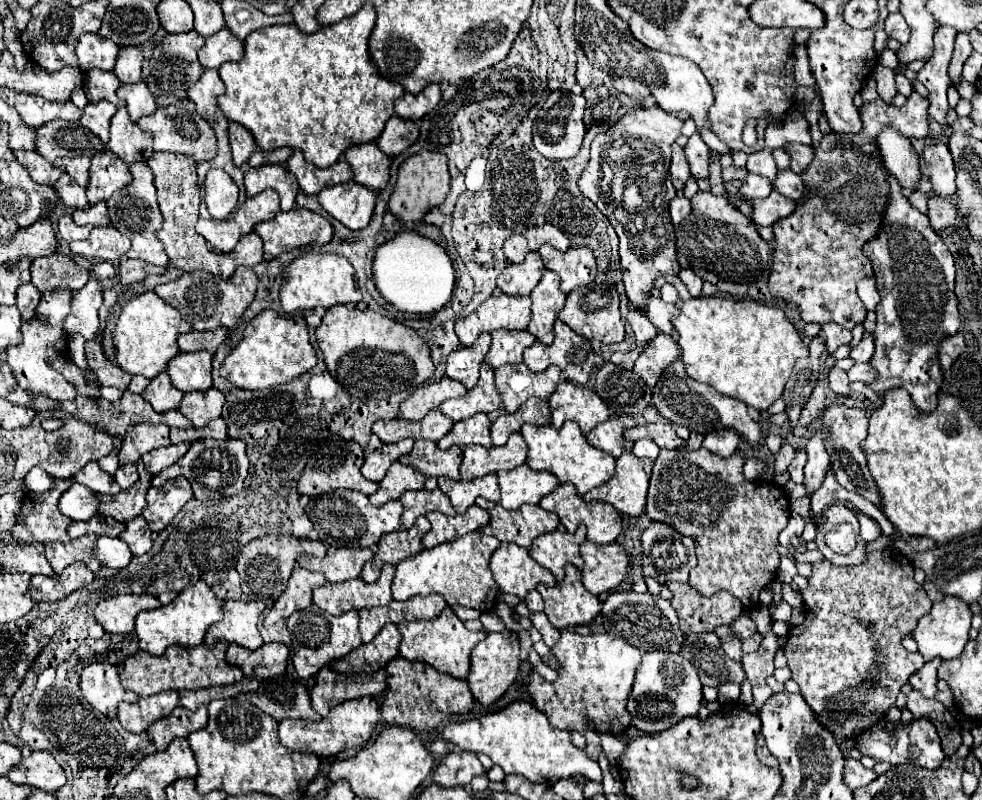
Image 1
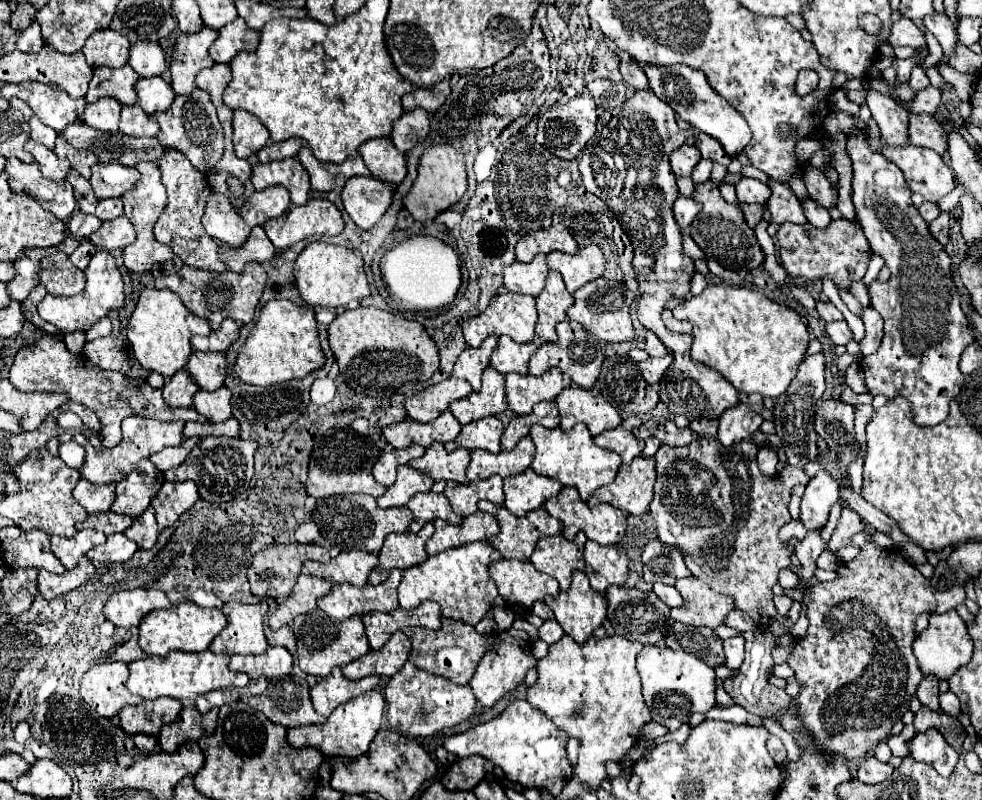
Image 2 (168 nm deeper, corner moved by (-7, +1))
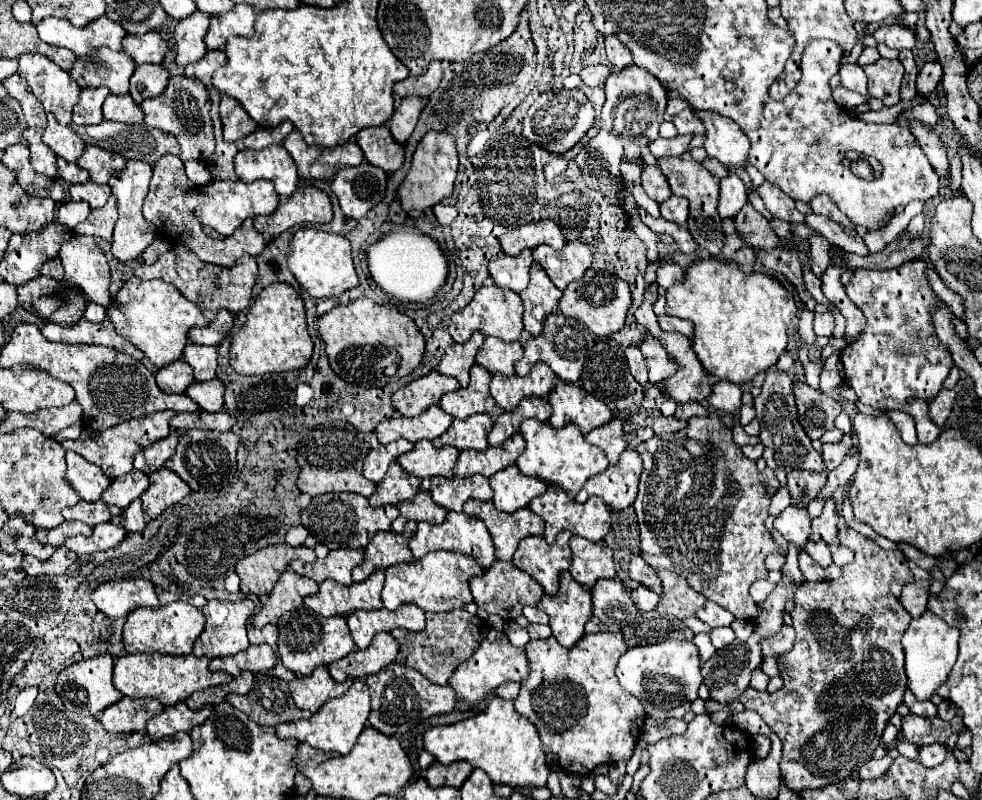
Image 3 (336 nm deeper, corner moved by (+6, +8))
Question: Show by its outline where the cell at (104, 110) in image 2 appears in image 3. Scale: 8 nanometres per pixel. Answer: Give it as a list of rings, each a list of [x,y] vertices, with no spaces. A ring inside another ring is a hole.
[[[100,86],[100,88],[84,88],[80,92],[80,100],[78,104],[74,106],[74,124],[82,124],[82,126],[88,126],[88,124],[98,124],[104,120],[102,116],[102,102],[106,100],[106,96],[110,94],[110,90],[106,86]]]

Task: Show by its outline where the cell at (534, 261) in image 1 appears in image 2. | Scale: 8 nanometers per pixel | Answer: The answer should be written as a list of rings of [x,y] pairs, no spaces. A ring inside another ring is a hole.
[[[537,255],[533,261],[529,263],[511,263],[509,267],[505,267],[505,287],[513,293],[523,293],[523,295],[531,295],[537,297],[543,287],[545,287],[545,279],[549,273],[549,267],[545,263],[545,255]]]

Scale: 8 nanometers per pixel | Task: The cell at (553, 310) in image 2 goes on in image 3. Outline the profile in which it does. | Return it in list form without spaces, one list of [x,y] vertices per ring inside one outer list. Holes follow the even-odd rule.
[[[532,264],[530,284],[520,294],[520,298],[524,302],[524,330],[530,336],[538,336],[542,332],[546,316],[550,316],[552,310],[558,306],[562,292],[552,284],[540,264]]]

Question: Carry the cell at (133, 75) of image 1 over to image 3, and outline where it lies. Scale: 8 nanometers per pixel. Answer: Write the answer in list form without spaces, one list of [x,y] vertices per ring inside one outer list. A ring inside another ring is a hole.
[[[146,32],[144,36],[124,36],[122,40],[124,52],[134,60],[134,64],[160,64],[166,54],[166,42],[158,32]]]

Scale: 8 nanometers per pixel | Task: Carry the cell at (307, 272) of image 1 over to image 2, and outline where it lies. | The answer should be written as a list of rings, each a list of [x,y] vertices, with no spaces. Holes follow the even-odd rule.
[[[323,241],[309,243],[299,253],[299,259],[295,261],[295,279],[301,291],[301,297],[313,307],[319,305],[319,307],[337,309],[337,307],[345,307],[353,299],[361,301],[371,295],[361,253],[341,247],[341,245],[323,243]]]

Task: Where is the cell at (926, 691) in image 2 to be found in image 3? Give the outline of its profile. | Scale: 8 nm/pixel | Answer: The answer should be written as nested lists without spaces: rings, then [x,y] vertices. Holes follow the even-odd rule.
[[[906,690],[906,694],[904,694],[904,704],[910,708],[910,712],[920,714],[920,716],[934,716],[936,714],[936,706],[930,700],[918,700],[912,696],[910,690]]]

